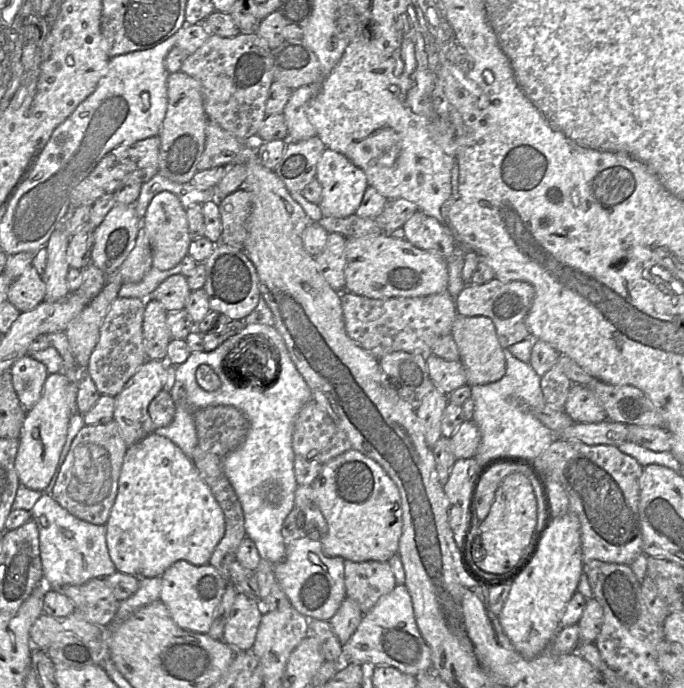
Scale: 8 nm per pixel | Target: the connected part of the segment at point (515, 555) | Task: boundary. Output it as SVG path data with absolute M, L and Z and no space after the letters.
M521 473L507 475L495 493L487 517L476 526L479 539L471 546L472 565L489 574L503 574L509 571L528 546L538 519L540 504L529 479Z

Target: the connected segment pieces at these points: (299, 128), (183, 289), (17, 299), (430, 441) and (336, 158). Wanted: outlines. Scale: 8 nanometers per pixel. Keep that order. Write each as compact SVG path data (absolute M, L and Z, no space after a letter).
M313 85L301 86L292 91L282 112L288 129L286 142L299 142L317 135L306 114L307 103L313 94Z
M176 274L165 279L149 298L161 302L169 313L184 309L190 293L187 278Z
M33 266L27 267L15 279L8 291L7 300L15 306L20 313L34 309L44 301L46 285Z
M433 386L425 394L420 406L415 410L424 427L426 443L430 448L433 448L439 438L442 437L441 424L443 412L448 404L447 396L436 386Z
M326 148L317 163L316 179L322 186L319 204L323 217L345 218L356 213L365 190L369 186L363 170L355 166L343 154Z

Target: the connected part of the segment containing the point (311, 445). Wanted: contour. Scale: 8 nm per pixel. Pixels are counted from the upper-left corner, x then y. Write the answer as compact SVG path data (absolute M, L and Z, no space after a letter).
M315 400L307 402L296 417L292 448L295 455L321 464L353 449L346 433Z

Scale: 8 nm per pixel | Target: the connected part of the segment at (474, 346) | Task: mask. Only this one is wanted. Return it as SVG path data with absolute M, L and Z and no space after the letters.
M457 315L451 334L460 353L469 386L488 384L503 377L506 370L503 348L498 341L495 326L492 320L486 316Z

